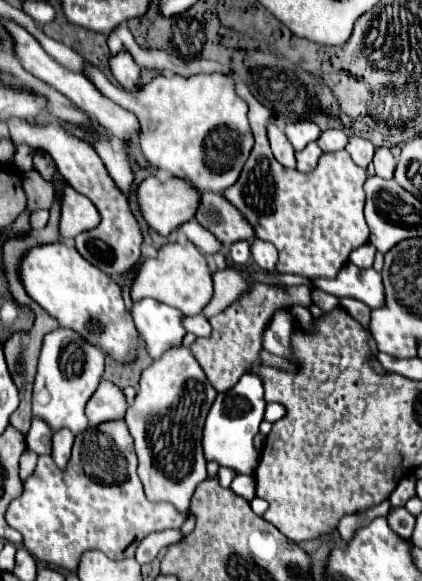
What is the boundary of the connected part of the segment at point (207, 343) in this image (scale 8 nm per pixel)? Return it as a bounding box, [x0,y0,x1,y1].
[190,284,310,392]

